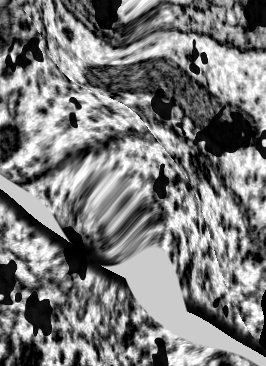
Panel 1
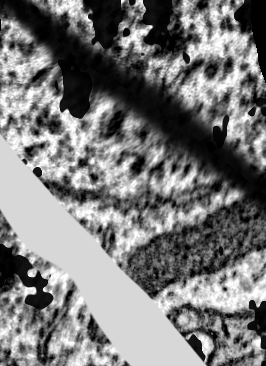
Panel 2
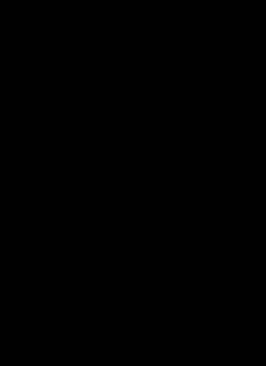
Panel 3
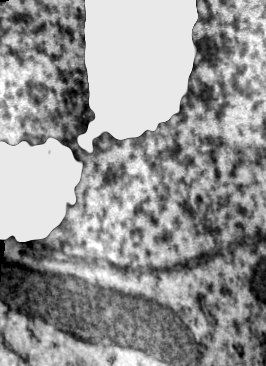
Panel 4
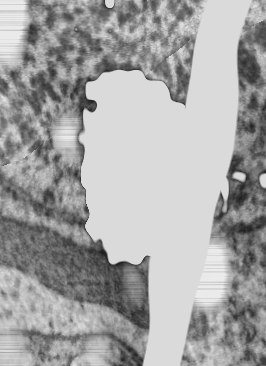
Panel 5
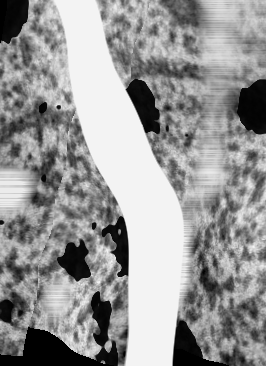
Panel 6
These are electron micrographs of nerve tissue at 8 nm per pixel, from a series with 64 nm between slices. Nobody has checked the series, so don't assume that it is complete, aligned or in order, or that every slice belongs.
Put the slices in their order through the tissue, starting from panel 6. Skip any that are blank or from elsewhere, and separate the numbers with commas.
6, 1, 2, 5, 4

